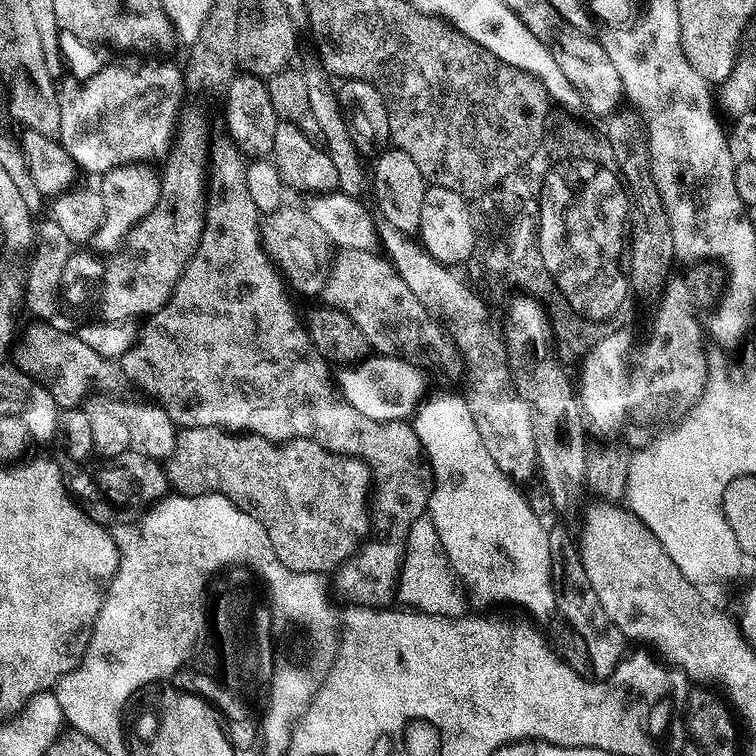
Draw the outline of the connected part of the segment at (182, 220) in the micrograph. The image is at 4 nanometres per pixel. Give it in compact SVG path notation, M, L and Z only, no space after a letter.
M185 111L179 117L178 139L171 145L170 151L167 153L167 155L169 154L168 161L165 162L164 168L162 167L160 197L158 202L154 202L154 210L150 210L150 214L146 214L146 218L142 218L142 222L138 222L132 227L122 247L107 261L102 283L98 288L101 312L99 315L103 319L135 321L136 316L150 318L154 315L163 304L167 304L172 296L172 291L178 286L184 271L200 246L200 239L204 233L204 222L208 214L207 191L210 181L208 116L204 112L187 112Z

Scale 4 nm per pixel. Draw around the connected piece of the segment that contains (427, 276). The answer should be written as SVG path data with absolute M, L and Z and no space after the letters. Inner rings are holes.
M397 228L386 232L387 255L397 274L410 286L414 298L426 306L426 310L440 321L448 339L456 345L463 371L468 371L468 381L462 395L470 406L470 414L478 426L478 434L486 442L486 450L499 468L509 473L537 471L536 421L532 419L530 406L518 394L508 365L508 347L504 345L501 329L492 321L484 300L468 284L463 284L447 264L439 264L421 243L409 238Z

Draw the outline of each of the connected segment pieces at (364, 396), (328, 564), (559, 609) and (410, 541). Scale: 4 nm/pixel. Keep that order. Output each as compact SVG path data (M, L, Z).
M372 354L360 361L355 366L348 366L343 369L344 373L339 373L338 386L344 397L360 414L366 414L366 418L375 420L403 420L416 412L422 401L425 399L424 387L428 380L425 369L419 368L417 364L411 364L408 360L401 360L398 356L385 356L383 354Z
M182 428L179 429L176 437L176 445L166 461L168 483L173 493L181 496L205 496L217 492L219 496L230 498L234 506L238 506L250 518L262 522L266 534L270 538L270 546L274 546L274 554L278 554L278 562L295 572L318 572L321 574L331 573L340 567L349 556L359 547L362 537L368 530L368 516L370 520L370 483L372 473L361 460L354 460L351 457L343 457L327 452L318 442L313 440L289 440L284 443L275 440L267 440L261 436L251 434L237 434L226 432L222 428Z
M552 528L548 534L550 542L550 562L552 563L552 585L556 599L556 612L586 638L586 646L590 650L592 663L591 675L596 678L615 677L616 667L625 659L624 644L626 638L614 622L610 622L610 614L602 610L602 602L598 602L598 594L594 594L594 586L590 586L590 578L586 578L586 566L582 566L580 549L577 541L564 528Z
M423 516L416 519L405 536L404 560L400 572L398 598L407 607L434 614L438 617L458 617L465 615L468 596L459 576L453 570L442 547L438 530L432 520Z

